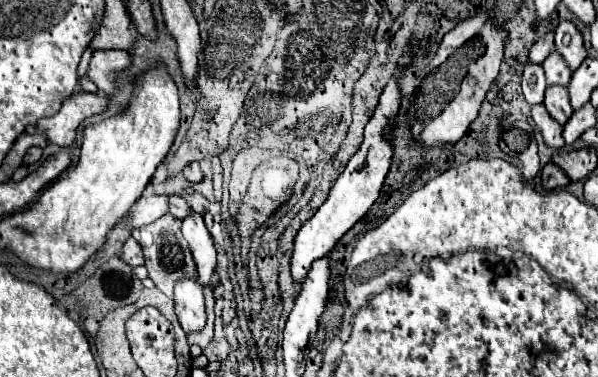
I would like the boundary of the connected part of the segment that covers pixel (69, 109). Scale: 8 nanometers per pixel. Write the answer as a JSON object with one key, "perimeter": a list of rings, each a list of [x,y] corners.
{"perimeter":[[[80,91],[66,99],[60,111],[48,119],[38,121],[38,129],[46,133],[50,143],[60,147],[70,147],[76,139],[76,131],[86,117],[98,115],[108,109],[108,97],[102,93]]]}

